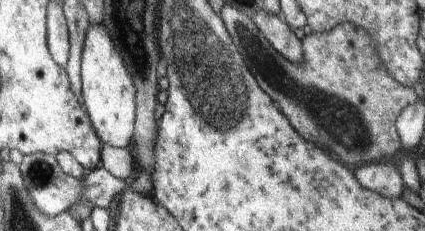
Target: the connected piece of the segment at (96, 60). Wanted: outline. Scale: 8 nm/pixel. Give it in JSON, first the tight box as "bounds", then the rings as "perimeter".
{"bounds":[81,24,136,148],"perimeter":[[[90,24],[81,55],[81,87],[83,106],[91,119],[97,137],[103,144],[126,148],[133,142],[136,118],[136,89],[119,51],[115,49],[107,29]]]}

